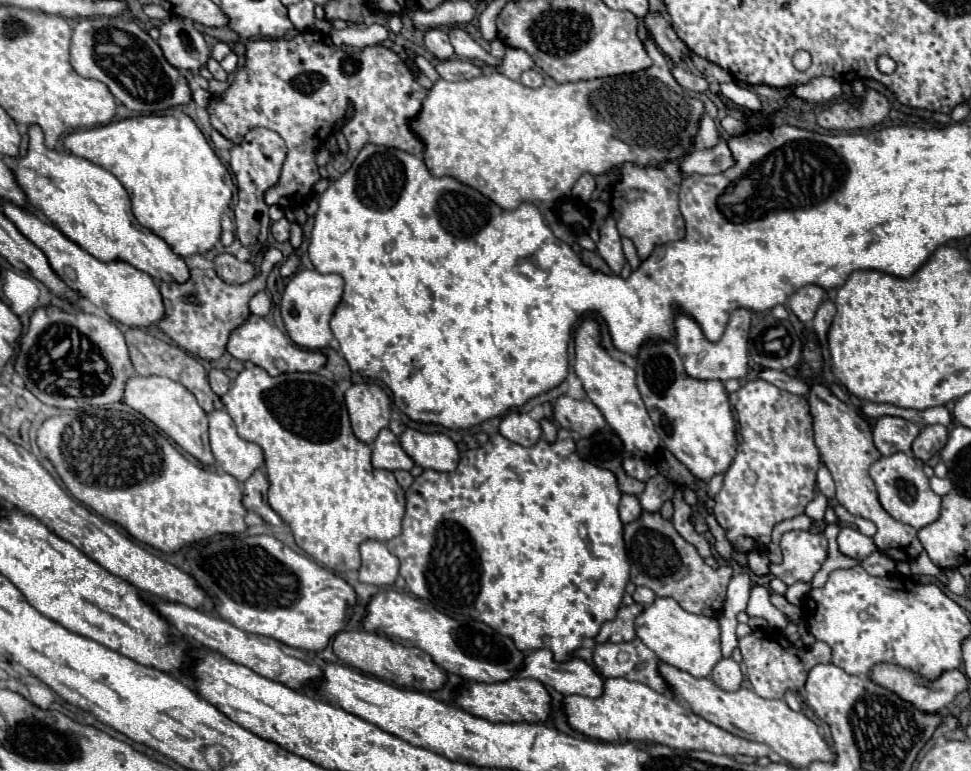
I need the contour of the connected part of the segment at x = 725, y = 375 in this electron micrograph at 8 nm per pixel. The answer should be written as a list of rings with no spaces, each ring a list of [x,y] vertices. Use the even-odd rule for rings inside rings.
[[[736,310],[730,316],[730,322],[726,326],[726,332],[722,336],[722,340],[718,342],[708,342],[700,330],[700,326],[688,318],[686,314],[678,314],[676,316],[676,338],[674,344],[678,348],[678,354],[684,362],[686,374],[696,378],[696,380],[720,380],[726,382],[730,378],[744,378],[748,374],[748,348],[746,348],[746,340],[748,340],[748,330],[750,330],[750,310]]]

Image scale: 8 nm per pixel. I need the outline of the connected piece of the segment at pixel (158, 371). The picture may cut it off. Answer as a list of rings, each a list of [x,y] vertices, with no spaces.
[[[128,328],[124,332],[124,338],[126,338],[126,344],[128,344],[130,360],[134,364],[136,374],[140,374],[140,376],[152,376],[152,374],[156,374],[156,376],[166,376],[166,378],[170,378],[174,382],[180,382],[182,386],[186,386],[196,396],[196,400],[198,400],[198,404],[202,406],[204,412],[212,412],[212,410],[224,408],[222,400],[212,392],[212,388],[208,384],[206,370],[188,352],[184,352],[182,348],[178,348],[174,344],[168,344],[168,342],[164,342],[164,340],[148,334],[148,332],[144,332],[144,330],[140,330],[140,328]]]

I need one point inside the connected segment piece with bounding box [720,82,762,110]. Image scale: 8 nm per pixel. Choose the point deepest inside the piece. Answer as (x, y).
(742, 96)

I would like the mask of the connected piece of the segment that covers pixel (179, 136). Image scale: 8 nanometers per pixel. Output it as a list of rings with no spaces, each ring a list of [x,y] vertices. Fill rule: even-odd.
[[[182,112],[170,116],[136,116],[90,130],[74,130],[64,138],[64,148],[112,172],[130,194],[136,220],[160,236],[174,254],[182,258],[204,254],[220,240],[220,220],[232,200],[232,176],[190,116]]]

